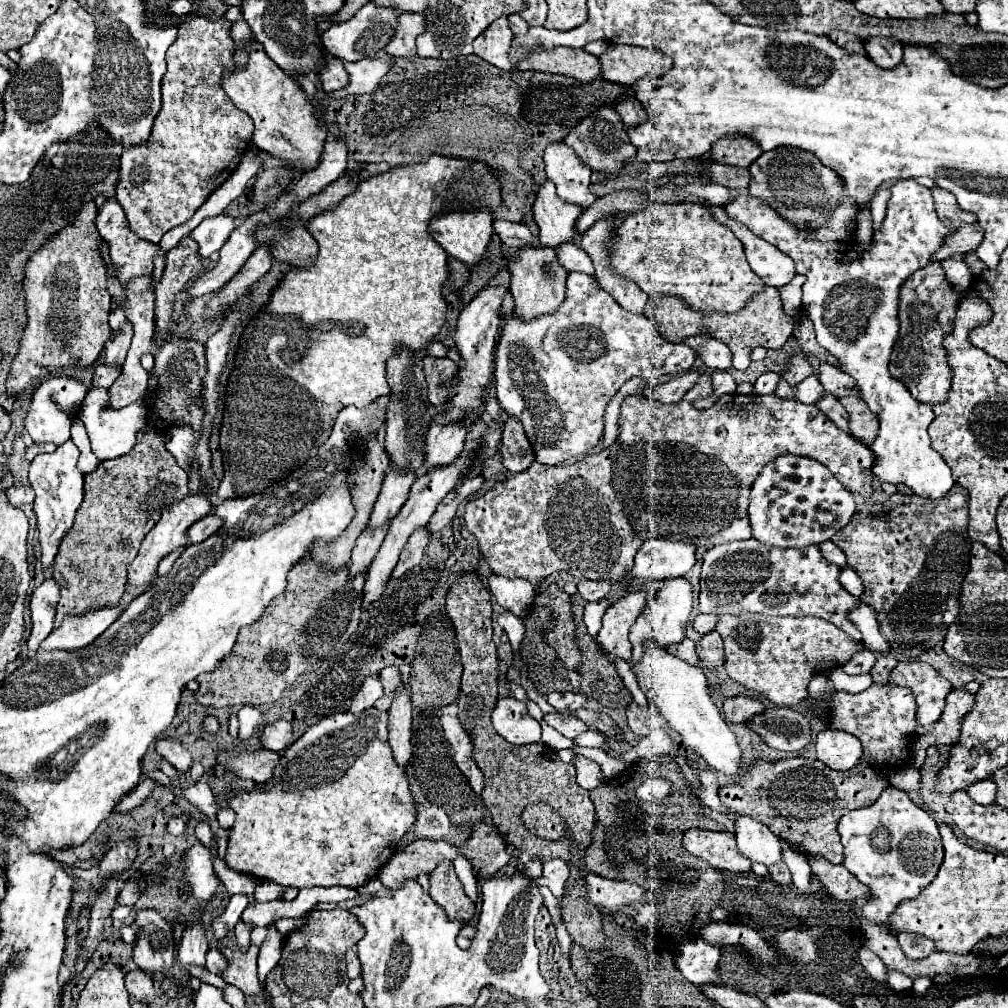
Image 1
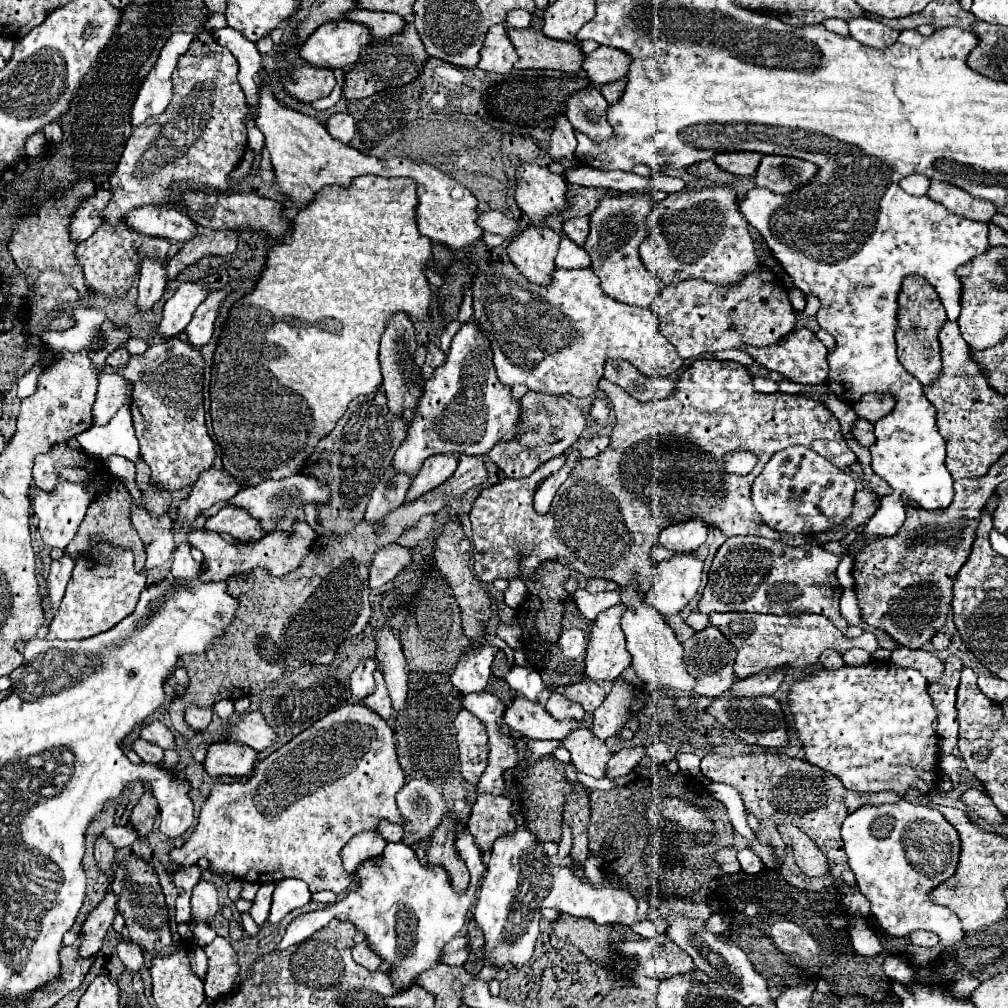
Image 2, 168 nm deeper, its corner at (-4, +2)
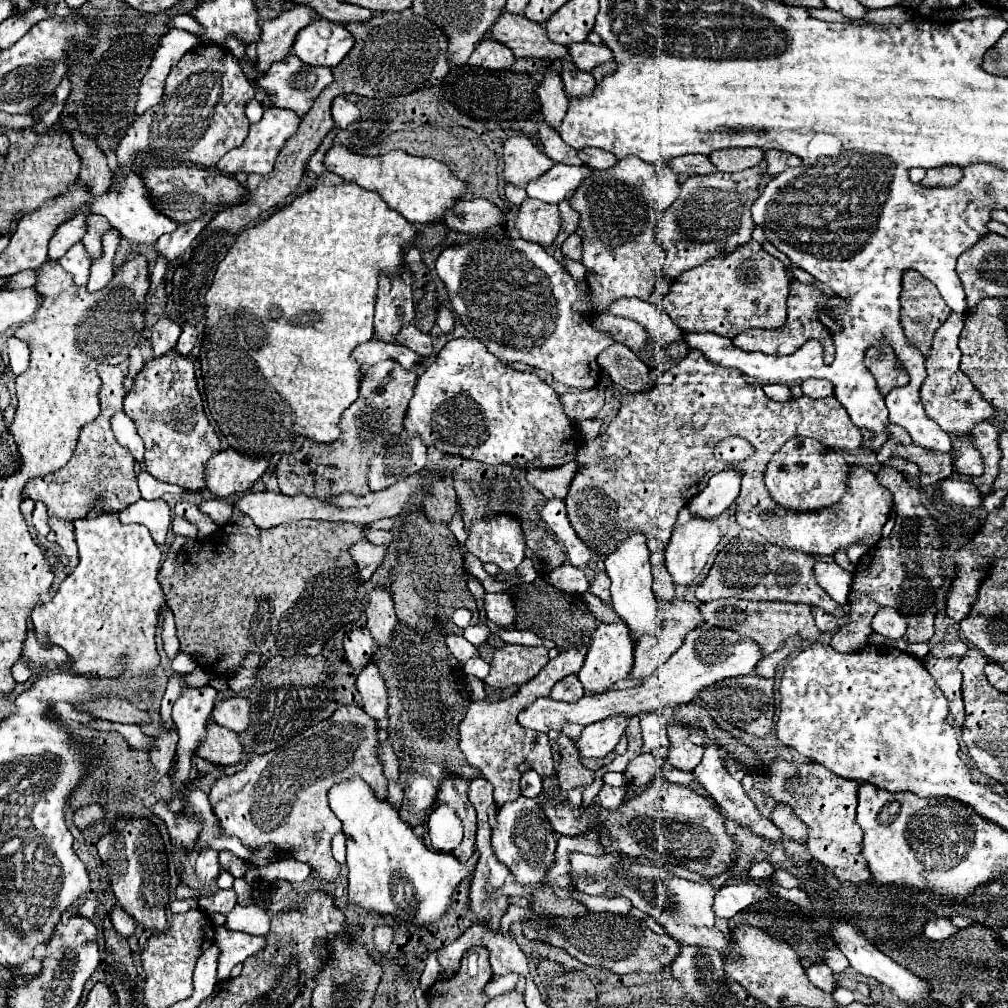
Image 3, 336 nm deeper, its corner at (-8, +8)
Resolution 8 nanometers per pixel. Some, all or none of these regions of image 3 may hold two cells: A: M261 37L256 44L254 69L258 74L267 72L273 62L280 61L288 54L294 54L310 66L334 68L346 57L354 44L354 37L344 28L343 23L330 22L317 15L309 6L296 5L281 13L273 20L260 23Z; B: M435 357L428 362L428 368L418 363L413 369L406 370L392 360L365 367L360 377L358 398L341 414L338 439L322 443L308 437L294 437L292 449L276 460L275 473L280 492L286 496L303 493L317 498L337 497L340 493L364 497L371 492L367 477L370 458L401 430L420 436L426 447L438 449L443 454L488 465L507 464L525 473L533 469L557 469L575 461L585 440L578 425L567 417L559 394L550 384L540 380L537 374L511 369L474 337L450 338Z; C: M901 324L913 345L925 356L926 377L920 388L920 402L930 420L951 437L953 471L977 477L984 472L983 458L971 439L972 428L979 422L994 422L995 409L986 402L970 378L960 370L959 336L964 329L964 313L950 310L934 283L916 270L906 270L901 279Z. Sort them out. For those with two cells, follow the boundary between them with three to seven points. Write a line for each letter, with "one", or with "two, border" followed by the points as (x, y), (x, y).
A: two, border (318, 16), (295, 36), (291, 44), (291, 53)
B: two, border (422, 367), (402, 421), (402, 426), (405, 429)
C: two, border (953, 311), (935, 330), (925, 357)

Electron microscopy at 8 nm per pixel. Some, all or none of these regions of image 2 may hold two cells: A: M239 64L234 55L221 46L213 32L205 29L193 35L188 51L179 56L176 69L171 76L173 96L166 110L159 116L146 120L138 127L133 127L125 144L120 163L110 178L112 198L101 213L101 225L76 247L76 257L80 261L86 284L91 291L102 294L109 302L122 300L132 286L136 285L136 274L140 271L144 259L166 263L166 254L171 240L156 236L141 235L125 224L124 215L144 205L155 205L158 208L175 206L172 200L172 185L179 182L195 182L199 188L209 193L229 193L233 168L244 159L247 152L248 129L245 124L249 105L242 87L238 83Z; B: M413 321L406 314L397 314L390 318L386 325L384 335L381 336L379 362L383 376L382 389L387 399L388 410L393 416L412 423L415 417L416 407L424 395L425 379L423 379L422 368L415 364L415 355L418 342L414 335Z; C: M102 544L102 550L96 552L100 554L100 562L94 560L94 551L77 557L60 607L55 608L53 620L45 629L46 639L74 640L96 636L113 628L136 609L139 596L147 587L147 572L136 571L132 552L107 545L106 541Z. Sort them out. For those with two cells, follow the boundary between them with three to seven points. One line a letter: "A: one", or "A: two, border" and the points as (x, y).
A: one
B: one
C: one

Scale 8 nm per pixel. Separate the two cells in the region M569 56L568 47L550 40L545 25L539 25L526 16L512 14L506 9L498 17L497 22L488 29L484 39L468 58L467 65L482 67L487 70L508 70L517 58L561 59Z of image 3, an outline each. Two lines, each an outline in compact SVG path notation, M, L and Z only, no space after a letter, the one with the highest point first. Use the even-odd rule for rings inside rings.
M506 9L502 11L502 14L498 17L497 22L492 24L488 29L484 39L492 39L495 42L501 42L503 46L507 46L514 53L514 57L517 58L535 58L535 59L561 59L569 56L568 47L562 44L557 44L550 40L548 33L546 32L545 25L539 25L532 20L528 20L526 16L521 14L512 14Z
M482 39L468 58L467 65L482 67L487 70L508 70L516 61L514 53L501 42Z

